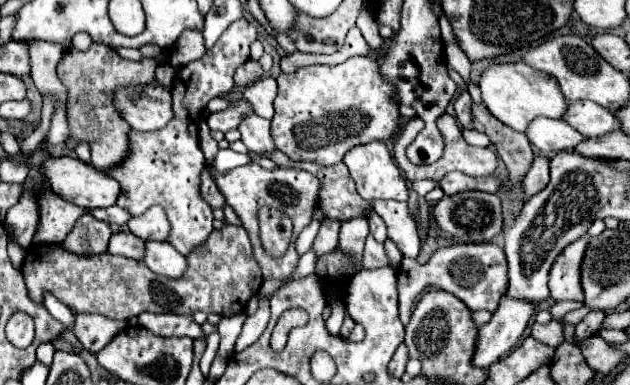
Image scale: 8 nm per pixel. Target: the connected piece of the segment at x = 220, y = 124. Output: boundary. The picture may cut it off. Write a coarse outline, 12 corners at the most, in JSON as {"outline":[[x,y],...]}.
{"outline":[[238,100],[224,112],[206,118],[210,130],[228,132],[238,128],[244,114],[250,114],[250,104]]}

